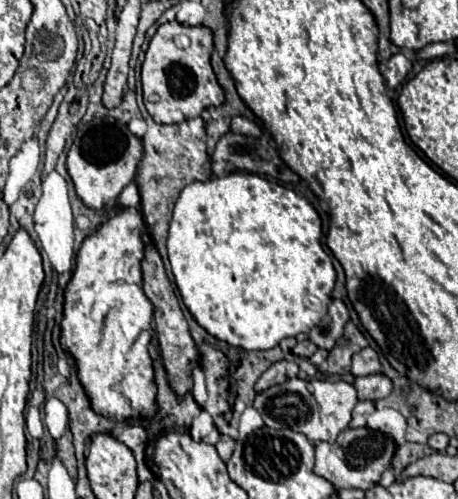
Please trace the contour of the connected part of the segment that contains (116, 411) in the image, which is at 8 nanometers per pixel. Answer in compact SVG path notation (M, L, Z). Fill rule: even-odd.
M122 207L116 213L116 217L108 219L96 233L84 239L78 251L76 271L64 295L64 319L60 343L76 359L78 377L80 383L84 385L84 391L90 397L92 409L112 419L152 417L156 413L154 369L148 353L148 343L154 335L150 325L152 303L142 291L142 271L140 271L140 259L144 251L144 241L140 235L142 227L144 227L142 213L132 207Z

